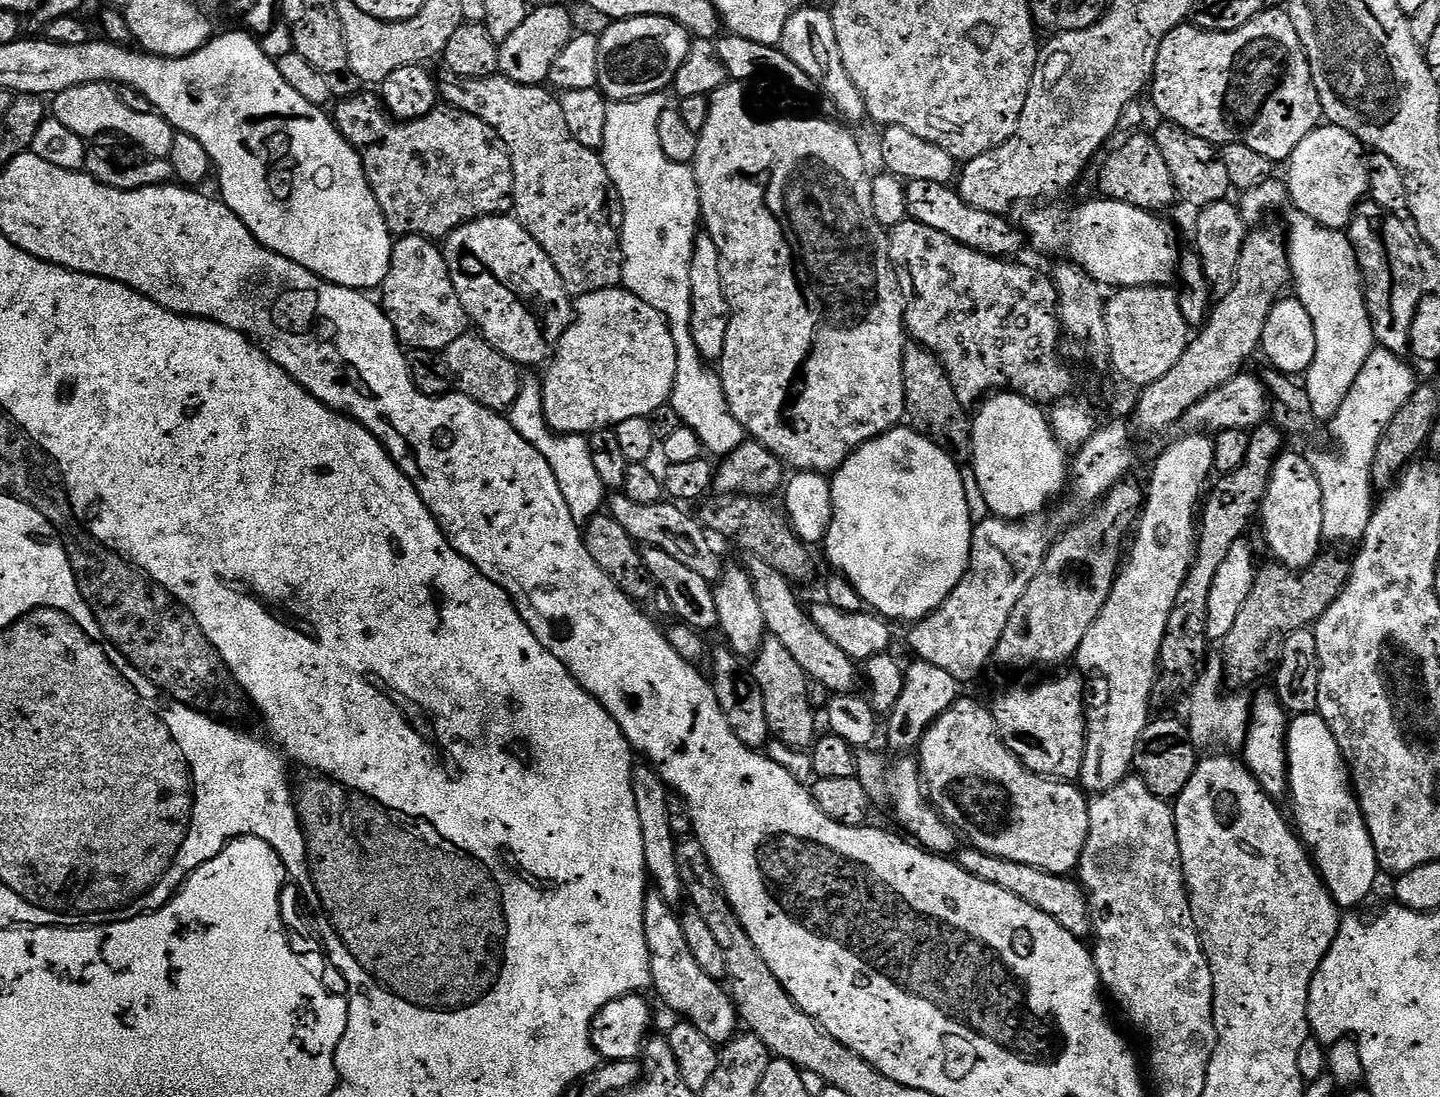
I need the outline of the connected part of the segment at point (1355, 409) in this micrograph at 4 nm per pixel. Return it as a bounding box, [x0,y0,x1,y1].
[1309,348,1418,543]

